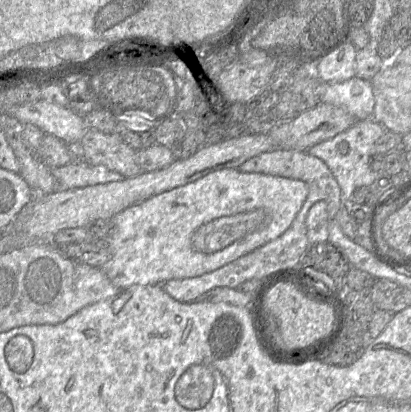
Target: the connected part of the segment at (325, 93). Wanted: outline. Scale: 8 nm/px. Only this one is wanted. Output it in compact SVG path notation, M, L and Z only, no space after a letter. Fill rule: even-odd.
M358 77L322 84L321 102L346 109L356 120L373 116L375 98L371 81Z

